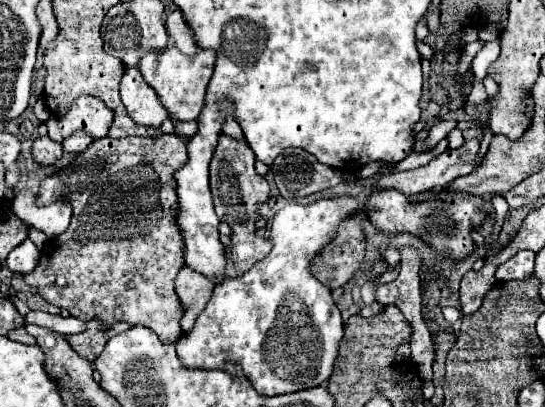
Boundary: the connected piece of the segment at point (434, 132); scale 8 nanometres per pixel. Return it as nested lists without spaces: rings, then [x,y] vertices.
[[[441,121],[437,125],[433,125],[427,133],[427,139],[425,139],[425,147],[427,149],[433,149],[441,139],[447,137],[447,133],[457,125],[457,121]]]

